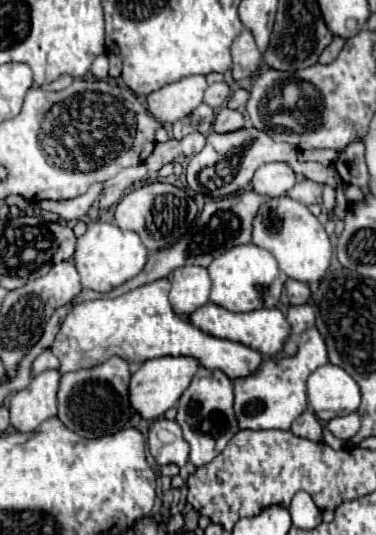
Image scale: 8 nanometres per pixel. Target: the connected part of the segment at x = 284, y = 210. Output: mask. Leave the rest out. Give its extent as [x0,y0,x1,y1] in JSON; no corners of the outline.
[252,195,332,283]

